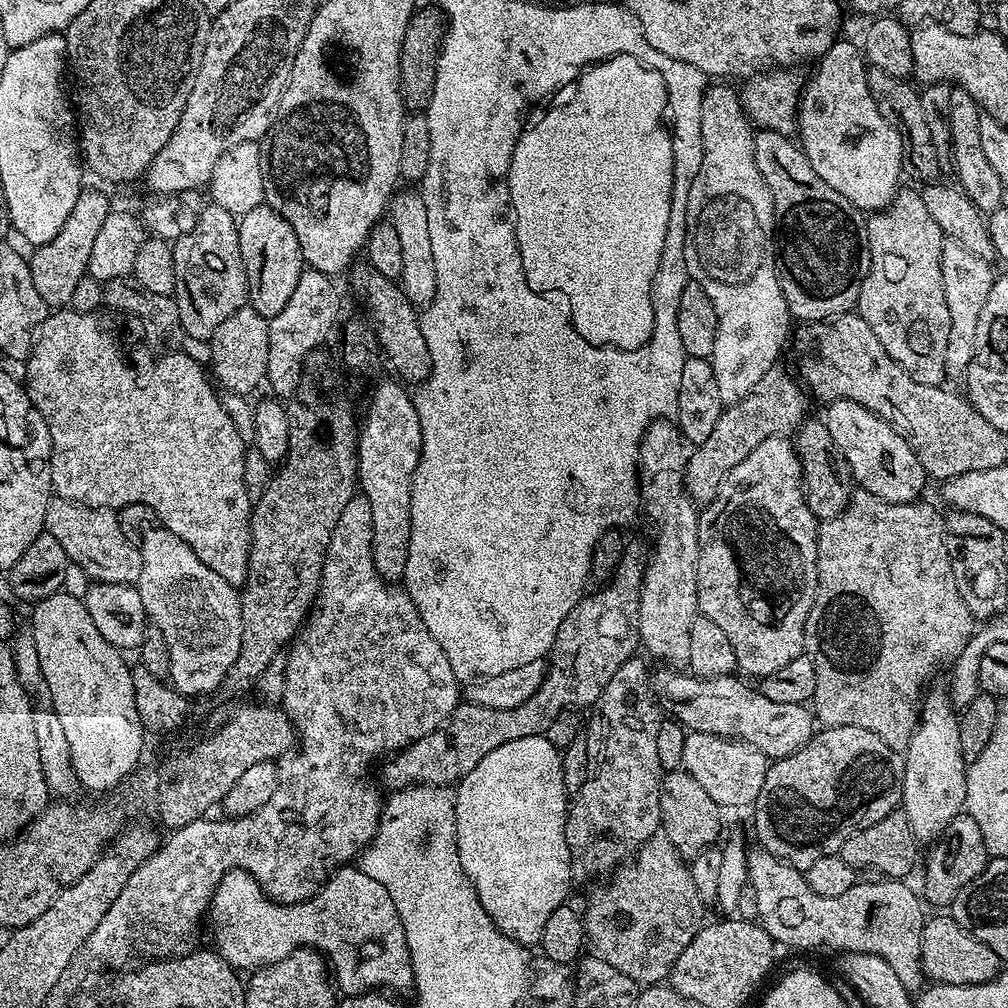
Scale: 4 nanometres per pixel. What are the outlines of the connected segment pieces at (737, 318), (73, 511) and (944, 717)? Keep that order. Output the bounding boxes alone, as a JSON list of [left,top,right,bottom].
[[684,82,790,406],[44,495,142,585],[902,691,966,842]]

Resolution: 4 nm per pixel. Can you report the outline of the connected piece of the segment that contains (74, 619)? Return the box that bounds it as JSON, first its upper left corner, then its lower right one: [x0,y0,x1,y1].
[30,590,146,792]

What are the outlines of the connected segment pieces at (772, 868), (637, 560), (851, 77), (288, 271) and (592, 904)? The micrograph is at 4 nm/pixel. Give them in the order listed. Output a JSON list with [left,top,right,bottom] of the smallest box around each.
[[748,846,925,994],[383,543,646,790],[798,39,906,214],[238,204,305,318],[582,834,706,986]]

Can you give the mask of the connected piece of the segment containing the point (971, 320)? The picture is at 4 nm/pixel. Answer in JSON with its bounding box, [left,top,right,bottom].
[942,239,993,366]

